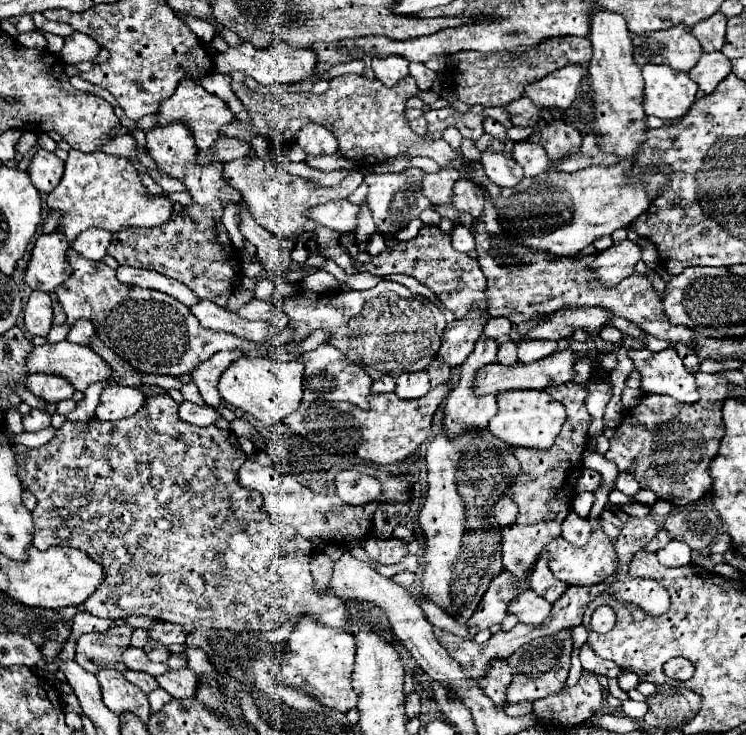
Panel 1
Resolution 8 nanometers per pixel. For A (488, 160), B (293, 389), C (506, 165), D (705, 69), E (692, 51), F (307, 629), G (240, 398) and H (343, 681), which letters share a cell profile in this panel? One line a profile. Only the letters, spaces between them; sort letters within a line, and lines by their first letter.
A C
B G
D
E
F H

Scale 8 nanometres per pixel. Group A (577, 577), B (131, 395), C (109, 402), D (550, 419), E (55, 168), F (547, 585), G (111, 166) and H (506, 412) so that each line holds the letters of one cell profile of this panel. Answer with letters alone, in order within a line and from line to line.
A
B C
D H
E
F
G

